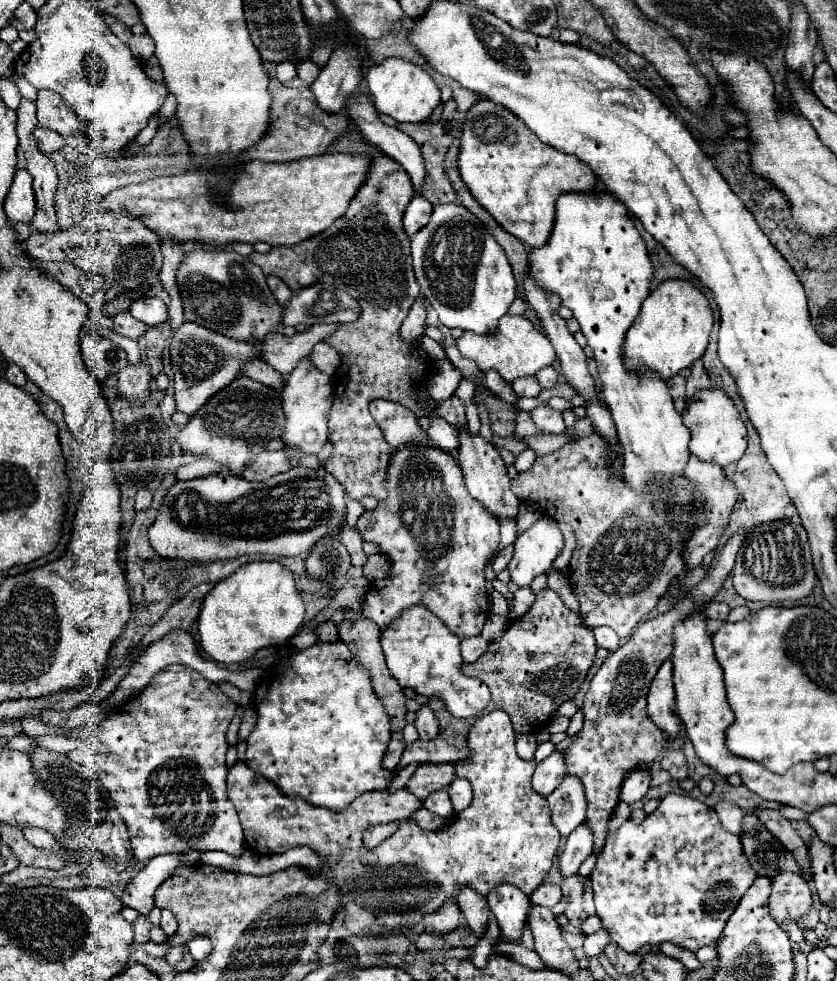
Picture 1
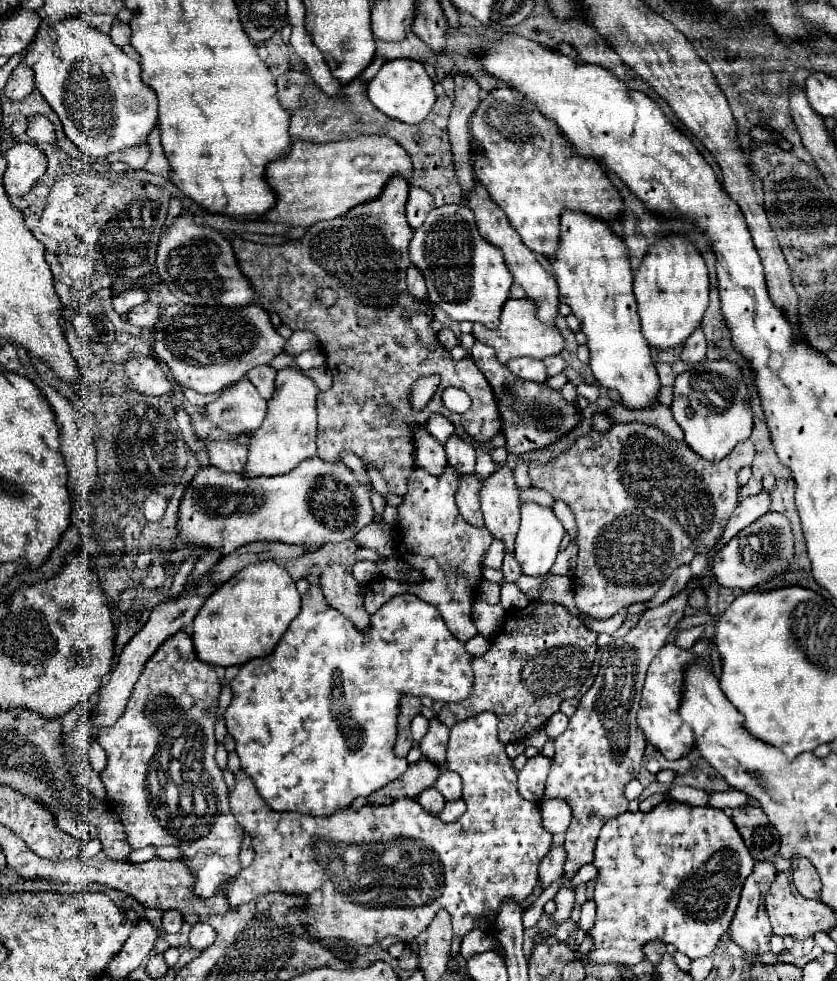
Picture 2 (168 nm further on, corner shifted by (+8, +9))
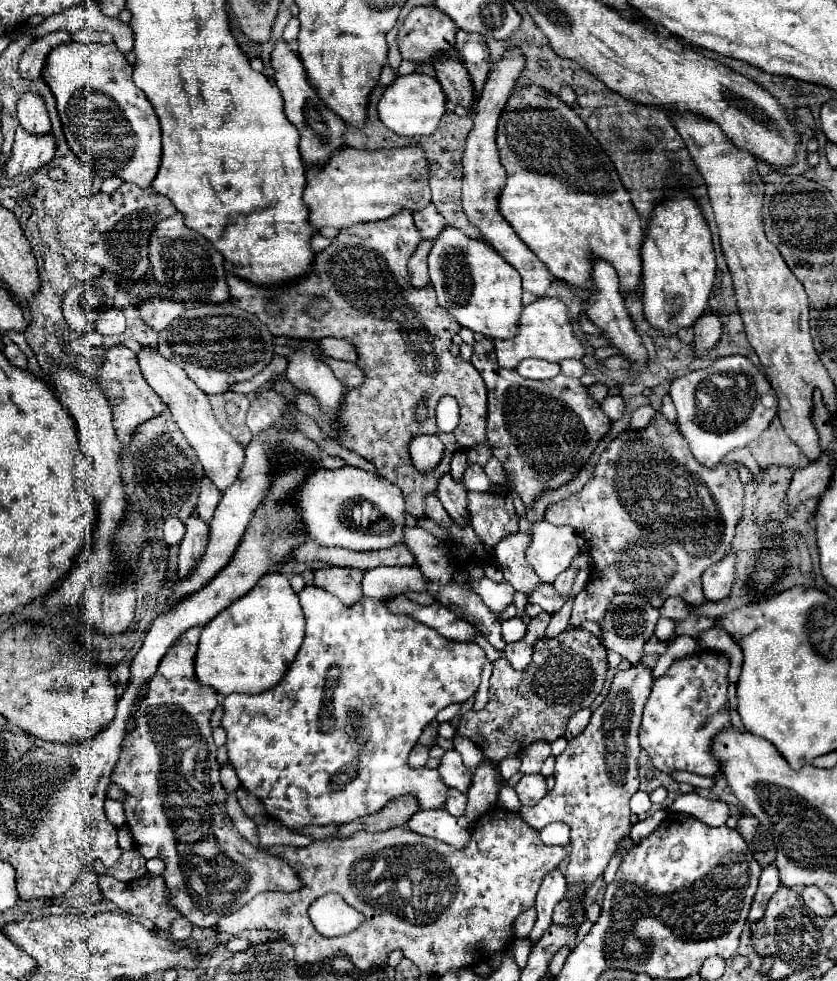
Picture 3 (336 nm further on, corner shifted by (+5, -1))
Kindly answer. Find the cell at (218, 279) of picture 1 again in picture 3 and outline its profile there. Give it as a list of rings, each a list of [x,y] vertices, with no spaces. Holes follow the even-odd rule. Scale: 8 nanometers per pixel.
[[[174,213],[174,217],[168,217],[156,225],[150,237],[148,255],[150,255],[150,265],[154,269],[156,281],[172,289],[176,297],[186,299],[184,303],[190,303],[190,305],[228,303],[224,257],[220,255],[218,249],[214,249],[212,243],[208,243],[206,237],[202,237],[200,233],[184,225],[182,213]]]

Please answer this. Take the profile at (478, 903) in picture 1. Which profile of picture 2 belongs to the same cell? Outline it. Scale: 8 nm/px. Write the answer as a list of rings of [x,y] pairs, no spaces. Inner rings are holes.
[[[481,929],[469,933],[461,943],[461,955],[465,959],[469,959],[477,953],[485,953],[485,951],[493,951],[493,937],[487,937]]]

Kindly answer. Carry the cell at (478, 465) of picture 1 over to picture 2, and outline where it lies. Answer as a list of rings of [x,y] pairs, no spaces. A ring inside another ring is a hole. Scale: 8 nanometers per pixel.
[[[499,467],[491,477],[481,479],[481,511],[485,527],[493,539],[505,543],[505,553],[513,553],[515,535],[519,531],[519,489],[513,473],[507,467]]]

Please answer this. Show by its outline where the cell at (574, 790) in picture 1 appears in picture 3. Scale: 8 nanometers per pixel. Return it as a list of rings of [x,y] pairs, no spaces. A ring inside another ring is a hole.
[[[564,823],[546,825],[546,827],[540,831],[542,841],[544,841],[546,845],[566,845],[568,839],[570,839],[568,833],[570,833],[570,829],[568,829],[568,825],[564,825]]]

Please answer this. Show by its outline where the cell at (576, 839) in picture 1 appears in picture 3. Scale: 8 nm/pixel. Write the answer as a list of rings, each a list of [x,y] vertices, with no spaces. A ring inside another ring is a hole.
[[[554,869],[550,871],[544,879],[542,879],[542,885],[540,885],[540,891],[536,895],[536,913],[538,913],[538,919],[536,919],[536,925],[534,929],[530,931],[530,941],[536,943],[546,927],[552,923],[552,911],[554,907],[560,903],[560,899],[564,897],[566,893],[566,881],[564,881],[564,875],[560,869]]]

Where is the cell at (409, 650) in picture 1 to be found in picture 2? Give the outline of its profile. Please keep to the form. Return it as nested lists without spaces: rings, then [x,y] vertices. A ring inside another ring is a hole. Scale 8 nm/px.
[[[311,585],[309,591],[303,595],[303,605],[301,613],[293,619],[289,625],[287,633],[279,641],[277,649],[269,657],[253,659],[247,665],[243,665],[237,673],[237,677],[231,681],[233,689],[233,701],[229,709],[225,711],[225,725],[229,735],[235,739],[235,751],[241,759],[243,771],[251,777],[253,785],[257,787],[259,795],[267,803],[269,809],[273,811],[297,811],[297,813],[307,813],[307,815],[331,815],[339,809],[345,809],[351,805],[353,799],[357,797],[369,797],[377,789],[385,787],[387,783],[399,779],[405,769],[407,769],[407,759],[395,757],[395,739],[397,739],[397,715],[399,715],[399,705],[401,705],[401,695],[413,695],[413,697],[431,697],[433,701],[443,701],[443,703],[459,703],[461,699],[469,697],[469,691],[473,689],[473,669],[471,669],[471,659],[473,655],[467,653],[465,643],[455,639],[455,635],[449,633],[445,627],[441,615],[437,615],[435,607],[429,607],[427,603],[421,603],[413,595],[397,595],[389,603],[385,603],[375,615],[371,615],[371,623],[367,631],[357,631],[355,625],[341,615],[337,609],[333,609],[321,591],[319,585]]]

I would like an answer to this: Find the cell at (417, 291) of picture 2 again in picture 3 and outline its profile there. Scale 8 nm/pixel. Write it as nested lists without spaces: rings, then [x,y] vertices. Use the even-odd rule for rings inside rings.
[[[420,241],[418,249],[414,251],[414,255],[408,261],[408,275],[410,275],[410,283],[416,289],[424,289],[428,285],[428,265],[426,265],[426,255],[432,247],[432,241]]]

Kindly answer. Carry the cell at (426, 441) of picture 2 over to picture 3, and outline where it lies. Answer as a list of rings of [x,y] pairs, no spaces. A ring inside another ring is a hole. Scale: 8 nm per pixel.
[[[450,473],[440,477],[436,487],[436,497],[442,501],[444,509],[450,513],[450,517],[464,525],[468,523],[468,509],[466,509],[466,489],[462,483],[456,483]]]

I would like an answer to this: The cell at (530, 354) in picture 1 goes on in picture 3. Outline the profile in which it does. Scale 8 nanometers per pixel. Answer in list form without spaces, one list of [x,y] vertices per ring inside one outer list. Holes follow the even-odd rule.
[[[542,297],[536,299],[534,303],[526,305],[520,315],[518,323],[518,333],[516,337],[508,341],[492,341],[496,347],[498,363],[506,369],[516,369],[516,365],[524,359],[546,359],[550,363],[560,363],[564,359],[582,359],[584,357],[584,347],[580,341],[574,337],[574,331],[570,327],[570,315],[564,307],[564,303],[556,297]]]

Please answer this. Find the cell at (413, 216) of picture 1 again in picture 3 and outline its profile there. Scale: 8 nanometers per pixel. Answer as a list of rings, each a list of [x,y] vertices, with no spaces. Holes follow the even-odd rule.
[[[432,203],[424,209],[420,209],[420,213],[414,213],[414,223],[416,223],[416,229],[420,231],[422,239],[436,239],[438,233],[442,231],[442,227],[446,225]]]

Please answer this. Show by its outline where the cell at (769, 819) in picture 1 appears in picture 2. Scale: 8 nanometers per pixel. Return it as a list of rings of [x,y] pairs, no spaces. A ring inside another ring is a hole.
[[[797,859],[791,863],[791,869],[793,869],[793,883],[797,891],[801,891],[801,895],[807,899],[819,899],[821,879],[815,867],[807,859]]]

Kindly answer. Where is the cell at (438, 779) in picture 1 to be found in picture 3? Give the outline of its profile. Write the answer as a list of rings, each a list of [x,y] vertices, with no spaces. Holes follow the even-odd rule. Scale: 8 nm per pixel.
[[[398,797],[396,801],[388,801],[388,805],[384,809],[380,809],[380,813],[372,813],[368,817],[360,817],[352,823],[346,823],[340,827],[338,835],[340,837],[350,837],[352,833],[366,829],[366,831],[384,831],[396,825],[404,825],[416,811],[420,809],[420,805],[416,805],[414,797]]]

